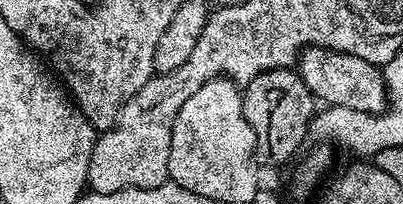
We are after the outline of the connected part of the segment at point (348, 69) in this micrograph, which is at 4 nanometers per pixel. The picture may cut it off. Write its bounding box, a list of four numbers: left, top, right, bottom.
[295,47,387,113]

